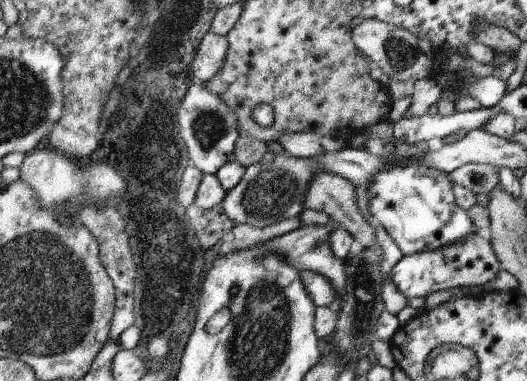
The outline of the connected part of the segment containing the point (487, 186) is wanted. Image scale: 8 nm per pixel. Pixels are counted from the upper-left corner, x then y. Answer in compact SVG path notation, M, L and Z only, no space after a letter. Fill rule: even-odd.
M468 163L448 174L453 184L470 189L471 193L490 193L499 181L499 169L492 165Z

